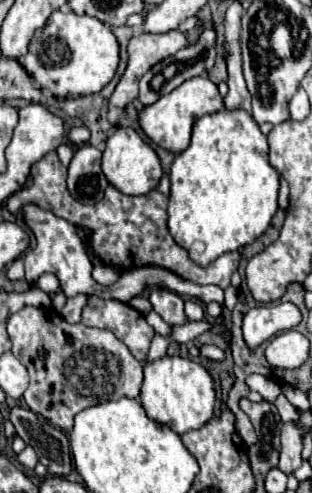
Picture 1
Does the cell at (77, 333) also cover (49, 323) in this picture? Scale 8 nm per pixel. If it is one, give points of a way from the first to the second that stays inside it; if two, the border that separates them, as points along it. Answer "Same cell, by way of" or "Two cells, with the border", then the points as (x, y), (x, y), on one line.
Same cell, by way of (66, 327)

